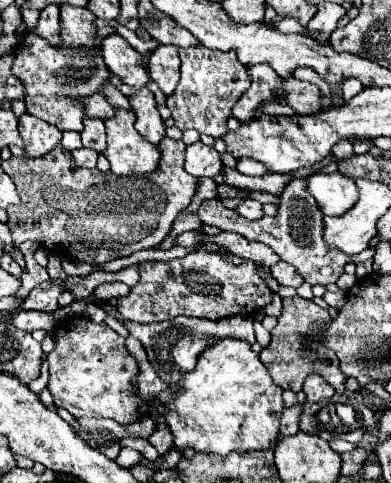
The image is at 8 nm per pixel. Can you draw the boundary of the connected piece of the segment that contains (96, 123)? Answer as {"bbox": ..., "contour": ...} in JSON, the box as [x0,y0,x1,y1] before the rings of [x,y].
{"bbox":[82,119,106,153],"contour":[[[84,119],[84,131],[82,131],[82,145],[88,149],[94,149],[98,153],[106,147],[106,133],[104,133],[104,121],[102,119]]]}

